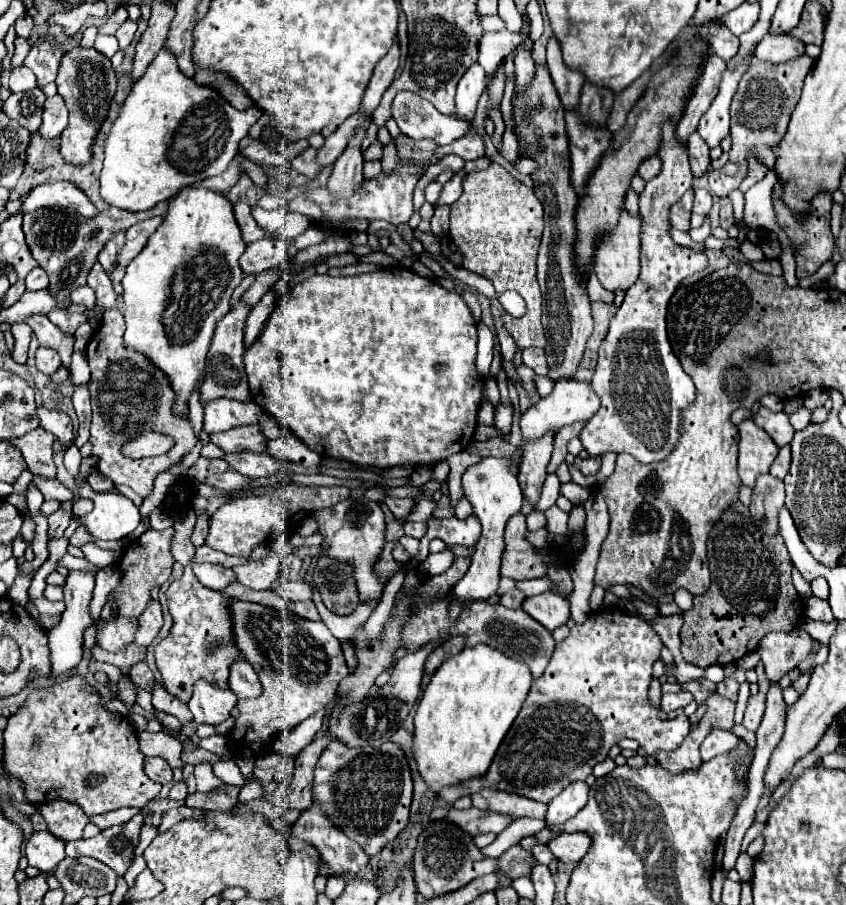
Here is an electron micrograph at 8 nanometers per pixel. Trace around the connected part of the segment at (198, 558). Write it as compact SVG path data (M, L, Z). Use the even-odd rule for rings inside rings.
M206 545L202 547L196 547L196 553L194 553L195 563L212 563L219 564L226 568L233 568L234 566L246 564L250 561L250 558L230 556L225 553L218 553Z

